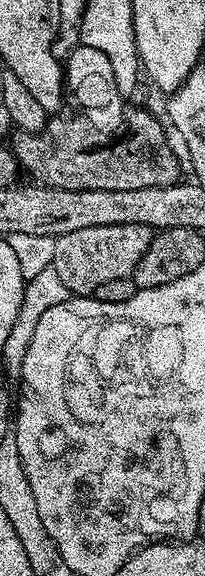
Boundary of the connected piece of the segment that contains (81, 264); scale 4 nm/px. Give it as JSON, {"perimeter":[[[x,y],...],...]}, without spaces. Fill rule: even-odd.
{"perimeter":[[[112,223],[111,226],[83,227],[78,231],[68,231],[56,240],[56,255],[52,268],[56,271],[56,275],[60,275],[64,287],[68,287],[72,295],[92,295],[96,287],[109,283],[111,279],[133,278],[135,267],[148,251],[155,236],[154,229],[140,223]]]}

